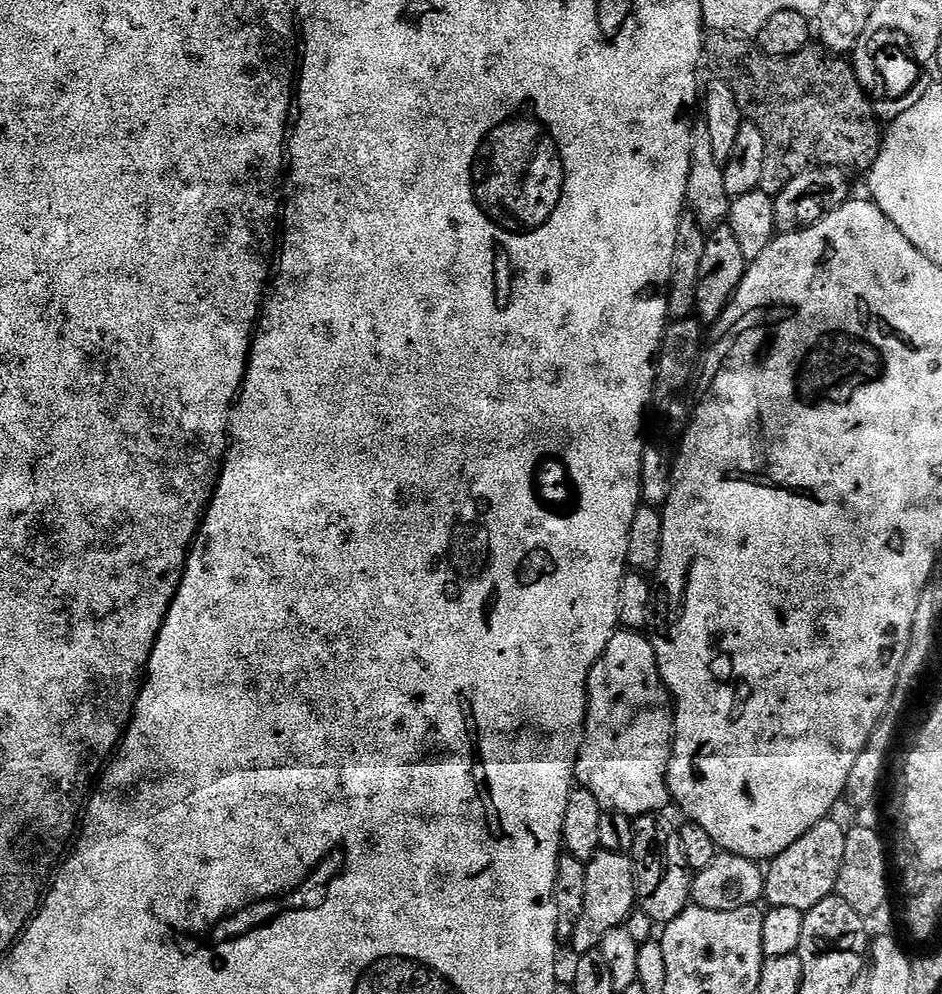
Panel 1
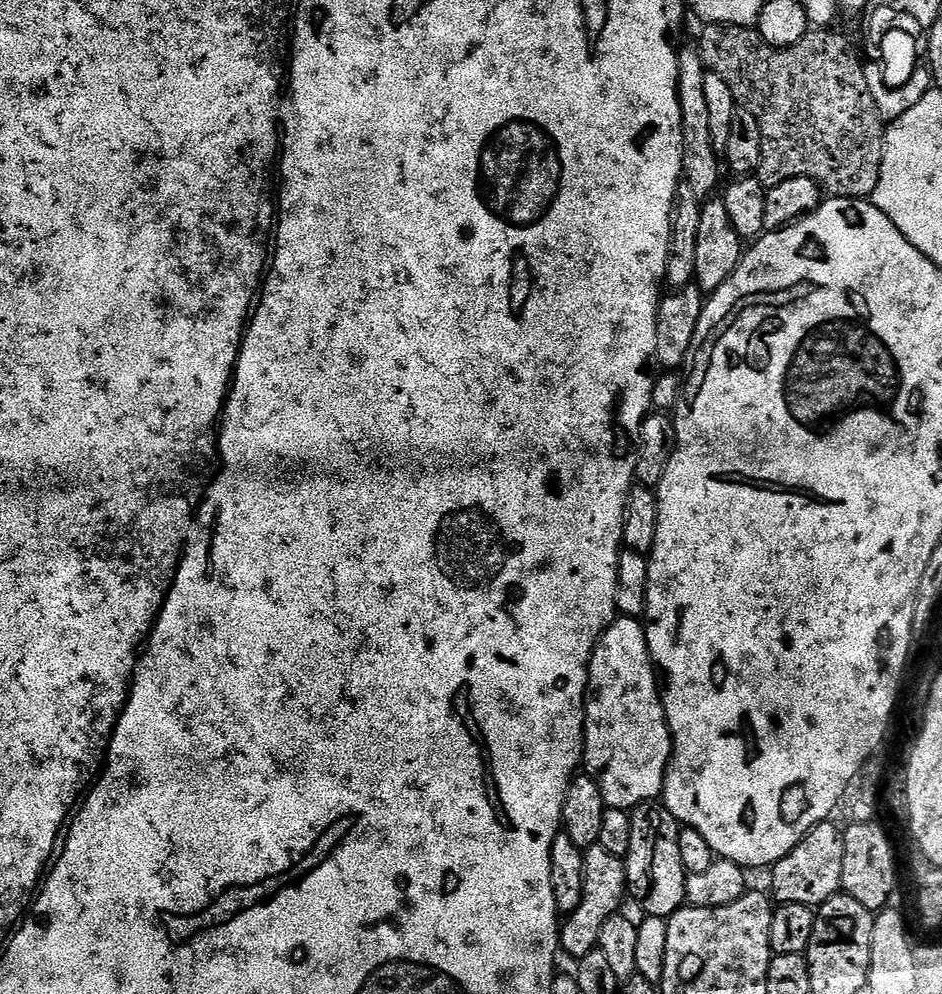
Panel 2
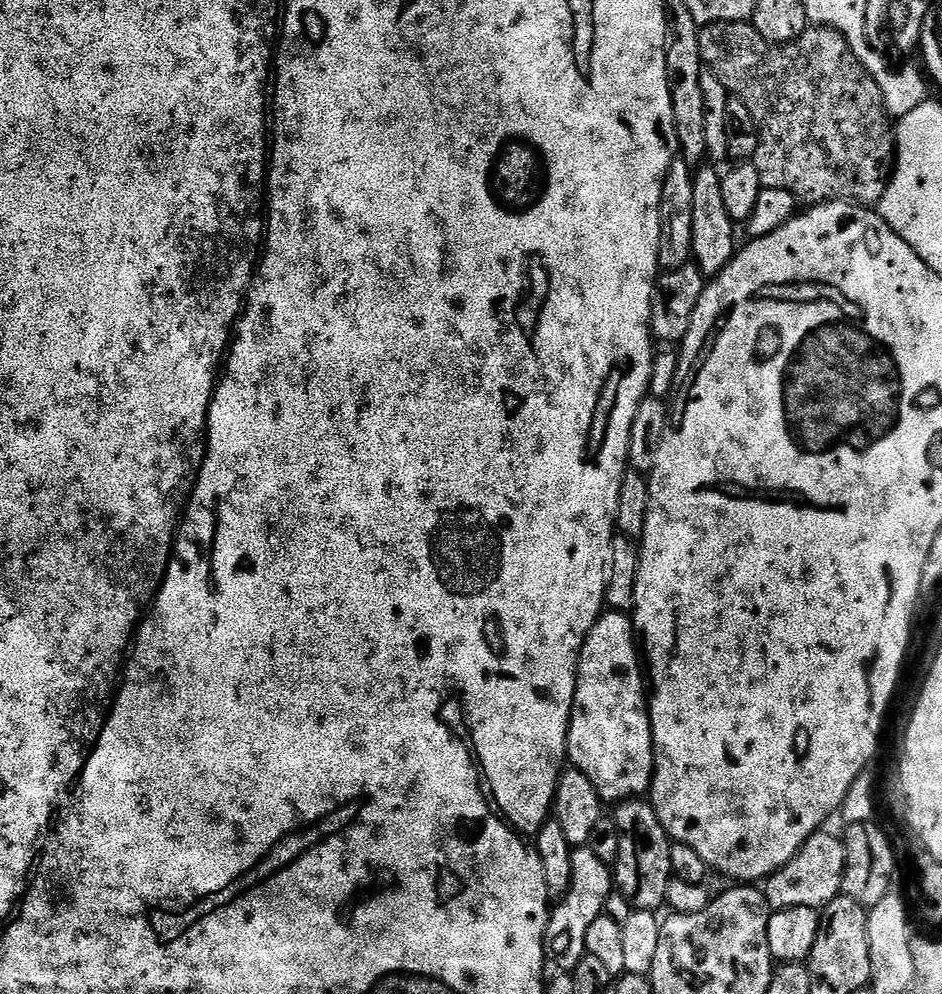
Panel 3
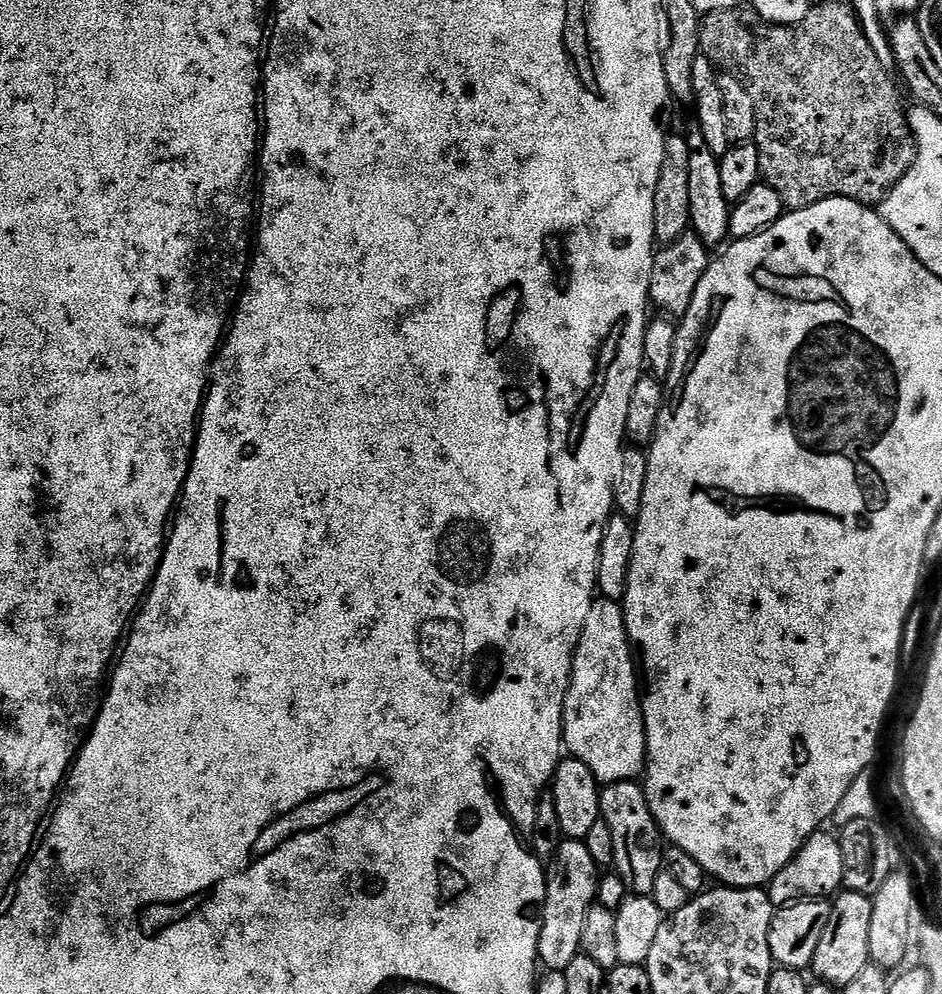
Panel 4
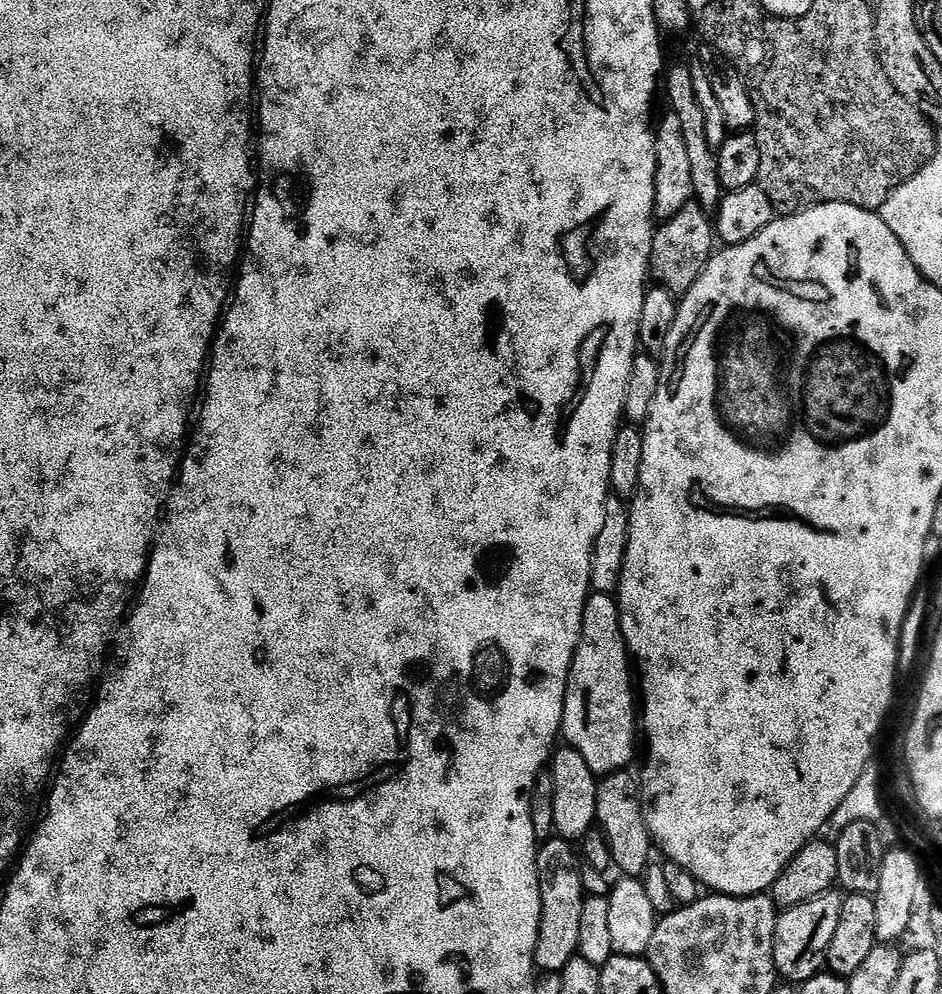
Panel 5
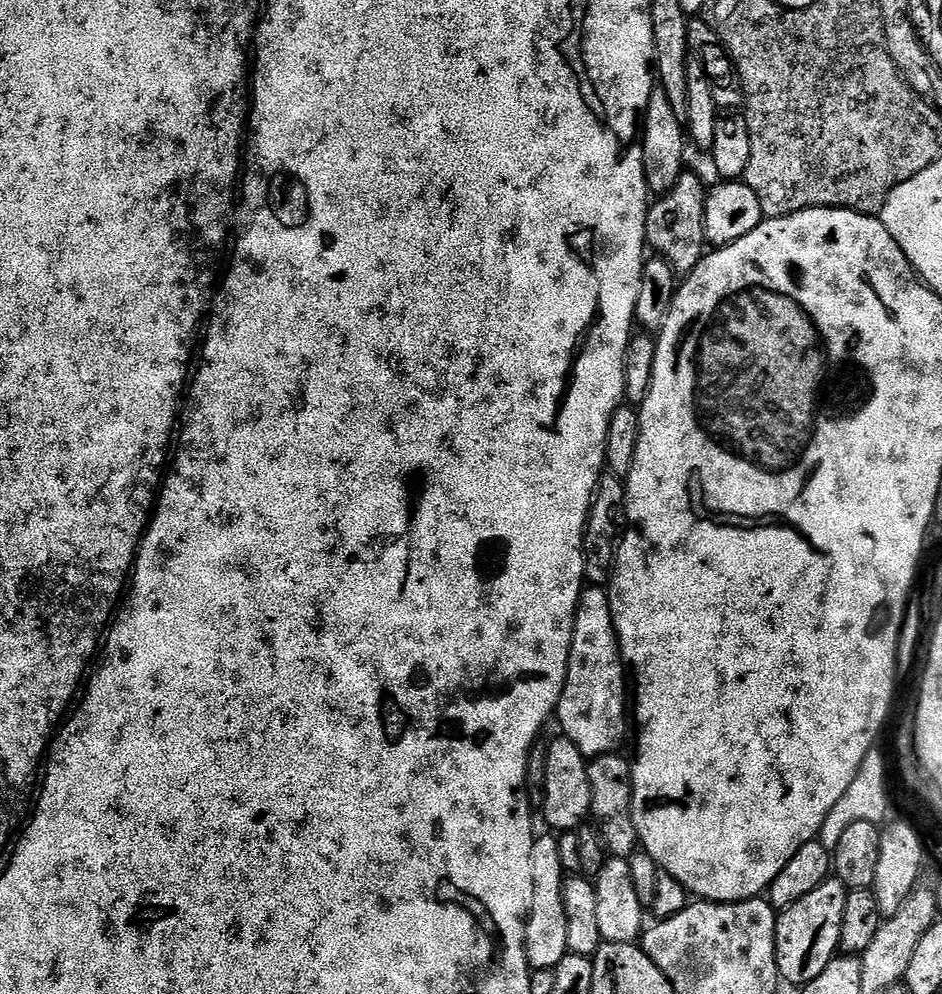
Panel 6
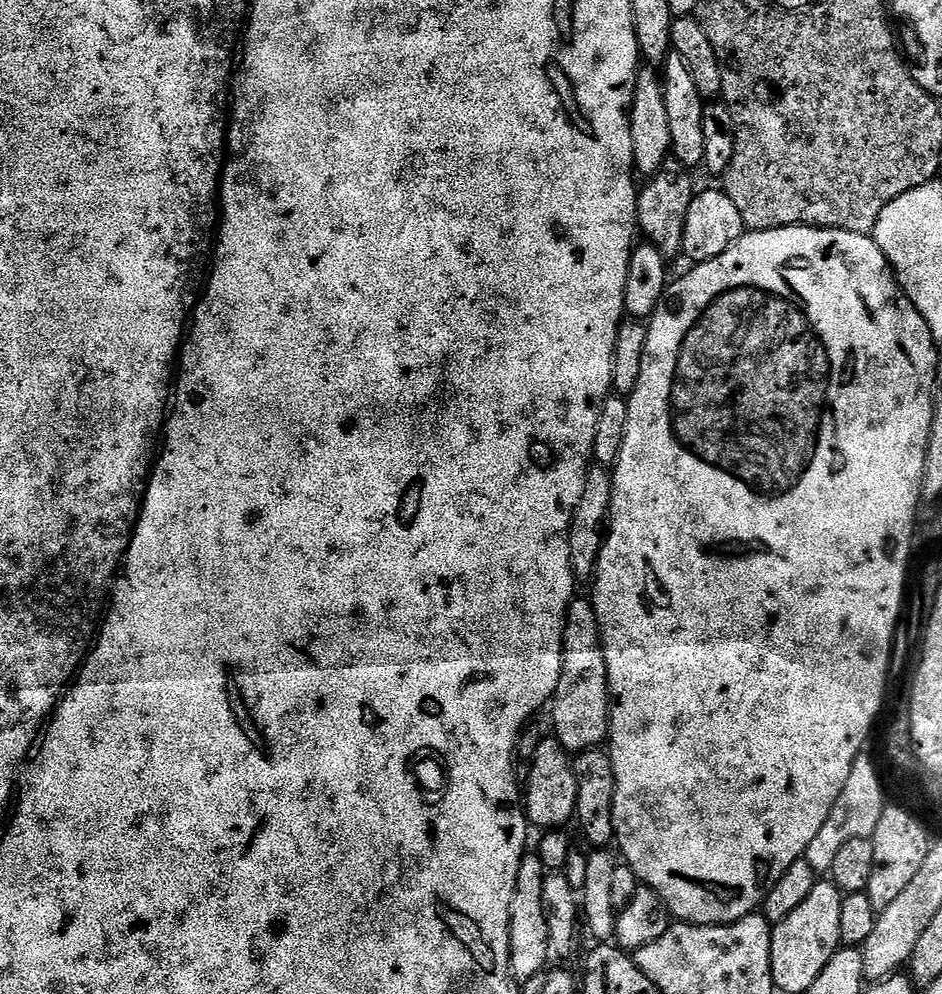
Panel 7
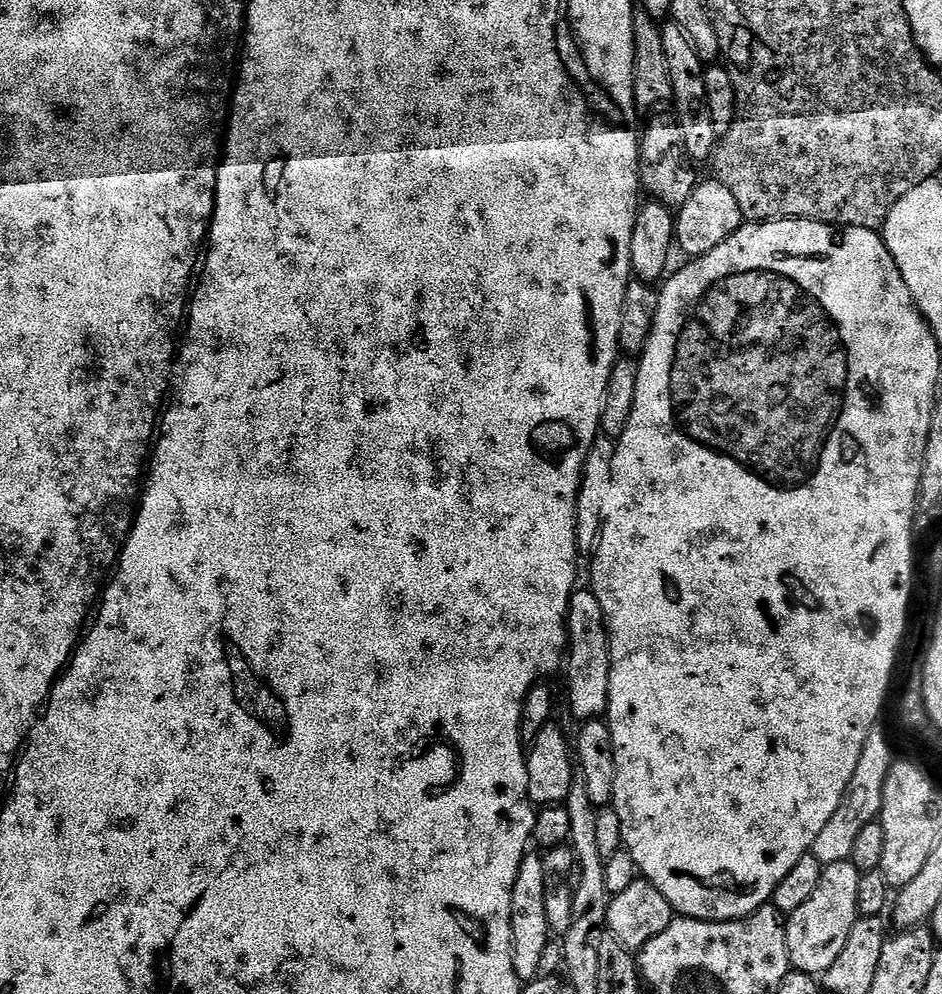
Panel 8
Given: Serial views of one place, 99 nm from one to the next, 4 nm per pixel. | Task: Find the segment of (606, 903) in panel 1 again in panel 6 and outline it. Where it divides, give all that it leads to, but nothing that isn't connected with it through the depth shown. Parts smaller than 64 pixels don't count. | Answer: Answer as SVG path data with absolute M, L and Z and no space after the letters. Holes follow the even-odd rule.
M537 835L530 850L530 878L534 882L534 898L528 923L524 925L524 949L528 951L529 965L535 970L555 970L558 962L569 955L566 942L566 906L564 905L564 860L560 857L557 837Z

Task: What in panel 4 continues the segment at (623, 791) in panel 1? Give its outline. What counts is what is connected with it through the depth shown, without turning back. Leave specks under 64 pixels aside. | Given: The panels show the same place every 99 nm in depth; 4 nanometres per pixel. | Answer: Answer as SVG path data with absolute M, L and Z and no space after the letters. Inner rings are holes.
M593 599L590 614L586 614L582 638L572 659L572 677L564 703L564 747L571 759L580 760L590 766L590 774L594 774L594 778L602 786L627 780L639 781L644 775L648 747L644 729L642 688L638 683L638 664L634 659L633 645L628 639L624 610L617 601Z

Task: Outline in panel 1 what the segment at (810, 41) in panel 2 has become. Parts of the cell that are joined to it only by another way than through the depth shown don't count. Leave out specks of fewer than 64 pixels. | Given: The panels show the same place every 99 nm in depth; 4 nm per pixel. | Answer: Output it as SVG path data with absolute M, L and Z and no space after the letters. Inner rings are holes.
M709 31L704 42L703 59L712 67L711 75L730 86L734 98L738 98L745 121L762 130L766 150L759 191L767 196L774 198L791 180L798 178L798 174L810 168L857 168L864 174L878 158L882 139L881 121L873 101L860 84L857 69L852 69L843 55L828 52L823 46L809 46L798 50L798 54L793 56L771 56L751 39L741 38L731 31Z

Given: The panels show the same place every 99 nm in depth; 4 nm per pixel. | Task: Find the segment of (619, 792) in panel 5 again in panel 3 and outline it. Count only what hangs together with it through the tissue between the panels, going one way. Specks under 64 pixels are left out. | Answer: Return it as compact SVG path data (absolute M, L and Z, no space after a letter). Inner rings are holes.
M633 798L615 805L614 819L620 831L614 884L638 912L656 912L667 905L666 890L674 879L670 866L673 841L658 822L658 814L644 798Z

